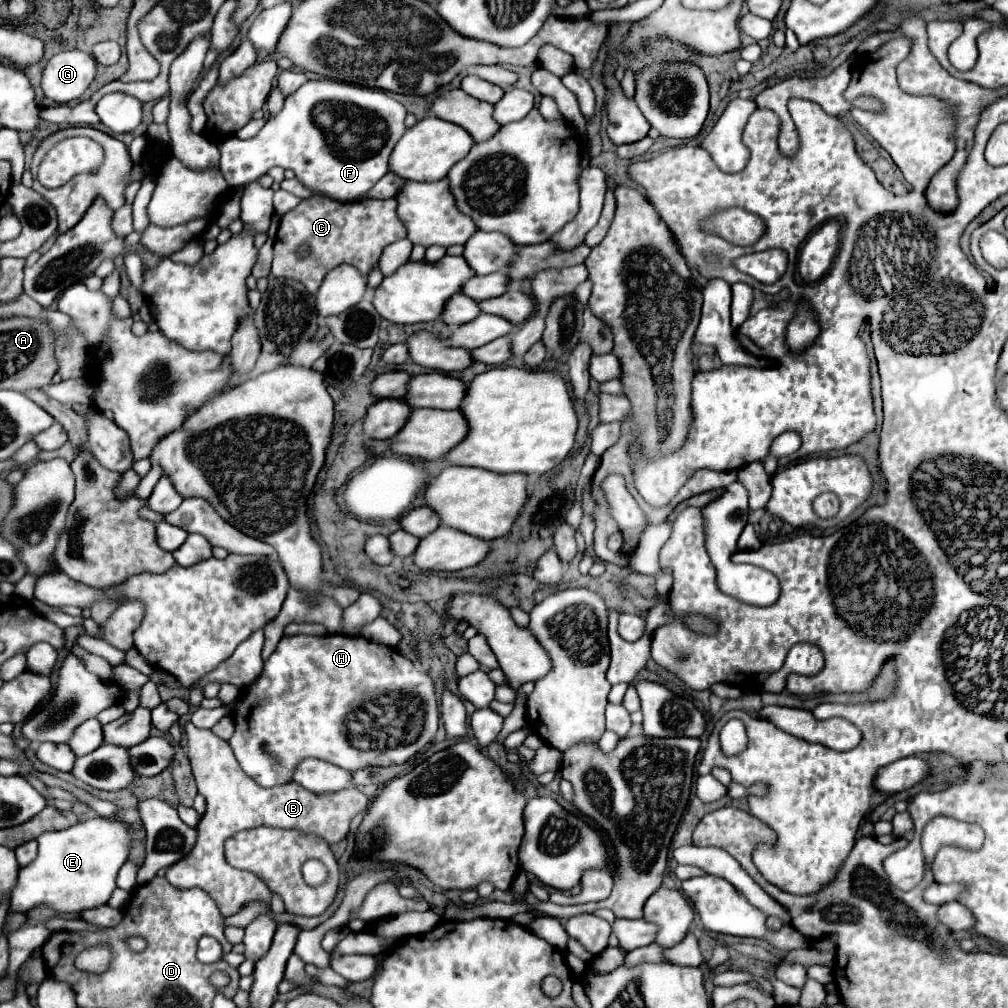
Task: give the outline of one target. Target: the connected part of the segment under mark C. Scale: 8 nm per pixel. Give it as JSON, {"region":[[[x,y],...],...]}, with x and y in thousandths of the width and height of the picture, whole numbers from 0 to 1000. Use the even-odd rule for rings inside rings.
{"region":[[[309,194],[299,198],[295,206],[279,214],[279,222],[273,236],[273,256],[269,273],[289,276],[299,280],[309,292],[313,292],[326,268],[336,262],[350,262],[362,274],[376,260],[380,246],[392,238],[404,234],[400,218],[394,214],[394,198],[370,198],[362,196],[356,200],[332,200],[322,194]],[[305,242],[309,246],[305,256],[295,256],[293,246]]]}

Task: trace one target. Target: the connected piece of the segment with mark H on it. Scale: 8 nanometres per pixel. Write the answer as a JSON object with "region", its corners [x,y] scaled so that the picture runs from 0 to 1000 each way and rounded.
{"region":[[[293,629],[293,631],[281,631],[275,639],[271,651],[263,657],[263,663],[253,675],[253,679],[243,683],[241,692],[237,694],[237,702],[233,702],[233,728],[229,730],[227,738],[231,742],[231,748],[237,756],[237,760],[259,780],[269,782],[275,778],[285,778],[289,774],[291,762],[301,752],[316,752],[322,756],[328,756],[332,760],[338,760],[342,764],[354,764],[366,758],[372,760],[388,760],[388,758],[400,758],[414,746],[418,746],[432,730],[434,718],[436,718],[436,706],[434,706],[434,692],[432,692],[432,679],[430,673],[424,667],[418,667],[404,651],[400,651],[396,645],[390,645],[380,639],[372,639],[360,631],[336,631],[336,629],[324,629],[324,631],[307,631],[307,629]]]}

